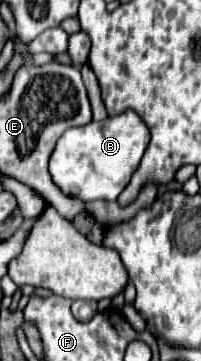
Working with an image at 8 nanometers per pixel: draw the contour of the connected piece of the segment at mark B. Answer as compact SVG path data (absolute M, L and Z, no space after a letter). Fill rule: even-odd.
M131 110L107 118L105 122L89 122L87 126L81 128L69 128L57 142L57 148L51 154L49 160L49 174L53 176L53 184L61 188L67 196L79 198L83 202L93 202L93 200L117 200L117 196L123 192L123 188L129 184L131 174L137 170L141 156L149 144L149 128L143 124L143 120L133 114Z

